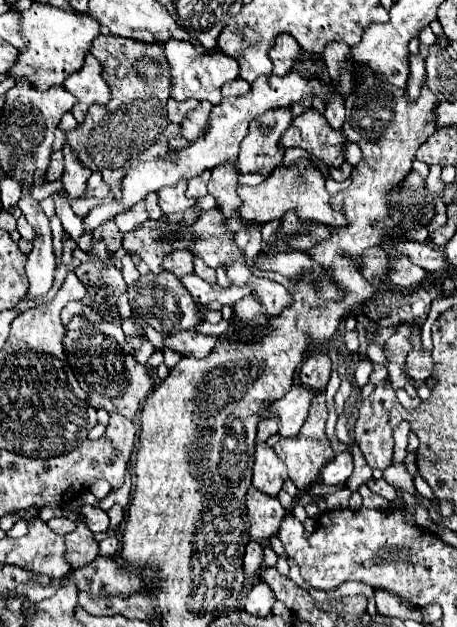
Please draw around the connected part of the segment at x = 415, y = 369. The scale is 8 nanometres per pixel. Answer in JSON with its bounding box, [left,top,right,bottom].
[404,329,434,381]

